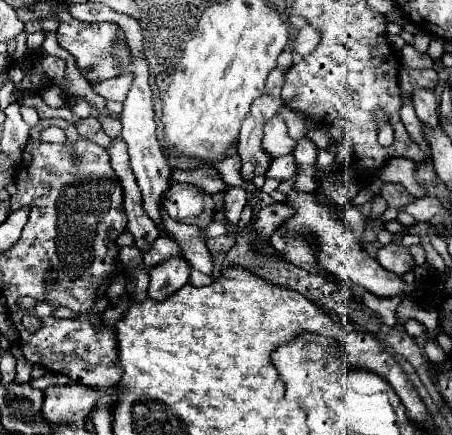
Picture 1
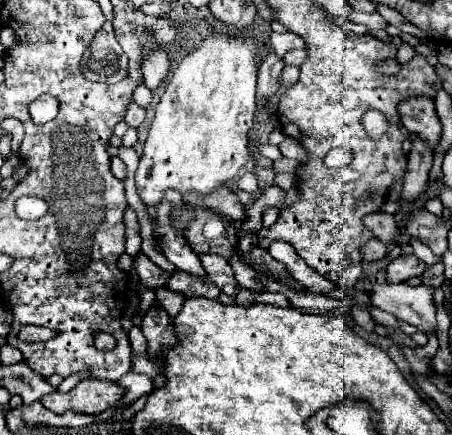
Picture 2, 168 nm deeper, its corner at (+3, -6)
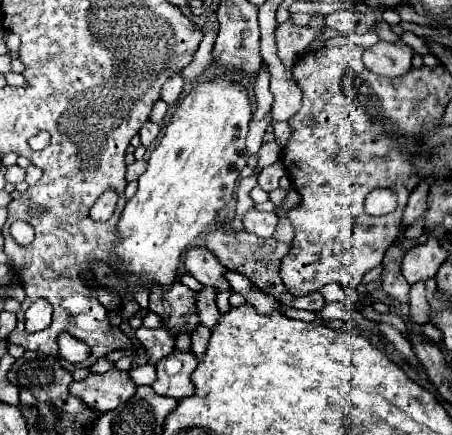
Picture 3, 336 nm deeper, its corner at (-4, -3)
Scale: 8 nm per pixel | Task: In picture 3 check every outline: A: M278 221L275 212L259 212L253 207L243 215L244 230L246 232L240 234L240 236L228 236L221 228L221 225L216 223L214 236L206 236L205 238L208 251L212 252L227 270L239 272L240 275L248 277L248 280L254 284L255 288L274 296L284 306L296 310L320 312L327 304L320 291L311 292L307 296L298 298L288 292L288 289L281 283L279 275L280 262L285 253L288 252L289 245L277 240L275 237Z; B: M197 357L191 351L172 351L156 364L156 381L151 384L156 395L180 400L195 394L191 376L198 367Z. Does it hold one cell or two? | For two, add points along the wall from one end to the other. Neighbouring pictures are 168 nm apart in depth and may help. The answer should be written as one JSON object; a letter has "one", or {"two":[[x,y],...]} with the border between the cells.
{"A":{"two":[[246,232],[248,231],[261,237],[275,237]]},"B":"one"}

